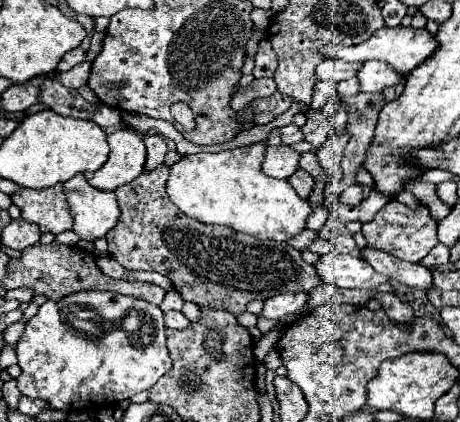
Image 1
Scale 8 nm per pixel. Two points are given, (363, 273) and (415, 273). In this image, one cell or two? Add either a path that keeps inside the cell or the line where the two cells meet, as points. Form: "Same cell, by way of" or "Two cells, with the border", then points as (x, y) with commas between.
Two cells, with the border (361, 257), (374, 271), (387, 275), (389, 280)

